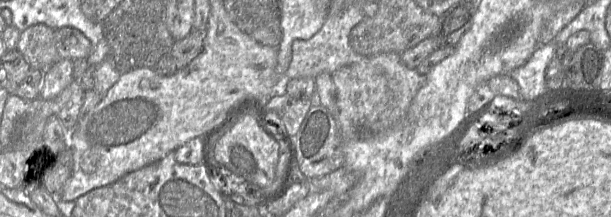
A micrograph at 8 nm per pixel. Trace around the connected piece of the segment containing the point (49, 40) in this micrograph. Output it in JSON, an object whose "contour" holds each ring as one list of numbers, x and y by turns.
{"contour":[[36,24,20,33,17,50,31,68,46,71,59,59,55,45,54,29]]}

